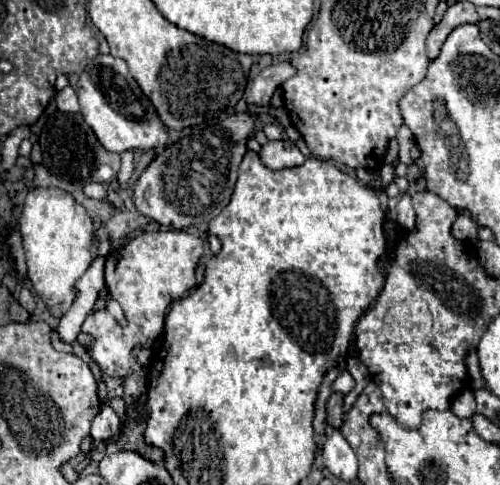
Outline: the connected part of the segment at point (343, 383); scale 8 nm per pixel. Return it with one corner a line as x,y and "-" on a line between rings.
343,371
343,373
335,379
335,383
333,383
333,391
339,391
339,393
343,393
343,395
347,395
353,387
355,387
355,381
353,381
353,377
351,377
349,371

